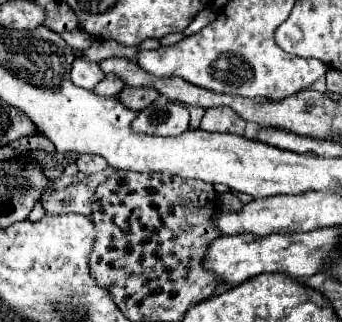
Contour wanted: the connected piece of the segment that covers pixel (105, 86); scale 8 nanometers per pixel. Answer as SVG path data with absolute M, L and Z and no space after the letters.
M105 75L105 79L97 83L93 93L101 95L101 97L115 97L123 87L125 87L125 83L121 79L115 79L115 75Z

